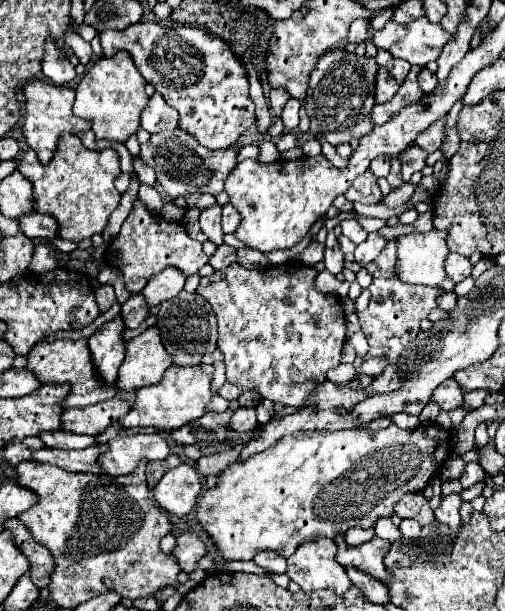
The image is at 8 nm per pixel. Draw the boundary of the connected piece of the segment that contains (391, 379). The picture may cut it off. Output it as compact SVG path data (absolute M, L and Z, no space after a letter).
M387 366L385 372L373 380L371 386L363 388L367 396L375 396L375 394L385 394L385 392L391 392L391 390L397 390L401 386L401 380L399 380L399 374L397 374L397 368L395 366Z

